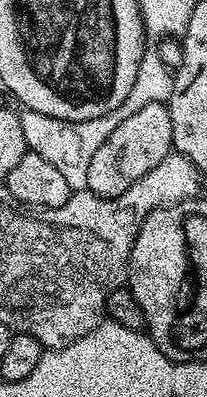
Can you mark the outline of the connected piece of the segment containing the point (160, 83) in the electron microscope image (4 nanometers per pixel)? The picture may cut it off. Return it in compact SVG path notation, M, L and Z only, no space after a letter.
M153 46L146 47L139 74L135 78L135 86L131 86L131 94L115 110L103 114L99 118L87 118L79 122L71 122L63 118L51 118L51 114L39 114L28 110L21 112L23 122L23 138L27 138L29 151L39 154L39 158L47 158L59 174L63 174L63 179L67 181L67 186L73 192L83 192L87 189L87 169L91 166L91 157L95 155L95 150L111 138L111 133L116 130L131 114L136 114L138 110L143 110L143 106L152 104L165 104L171 98L173 89L174 73L163 61L157 57L157 52Z

